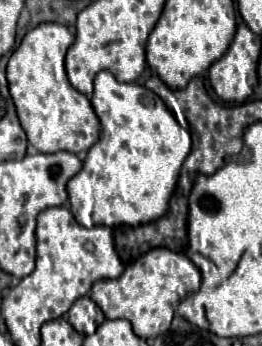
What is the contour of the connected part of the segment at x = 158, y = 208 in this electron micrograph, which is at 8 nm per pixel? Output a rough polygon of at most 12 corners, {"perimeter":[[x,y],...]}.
{"perimeter":[[95,76],[101,138],[67,184],[87,228],[169,208],[191,132],[155,92]]}

